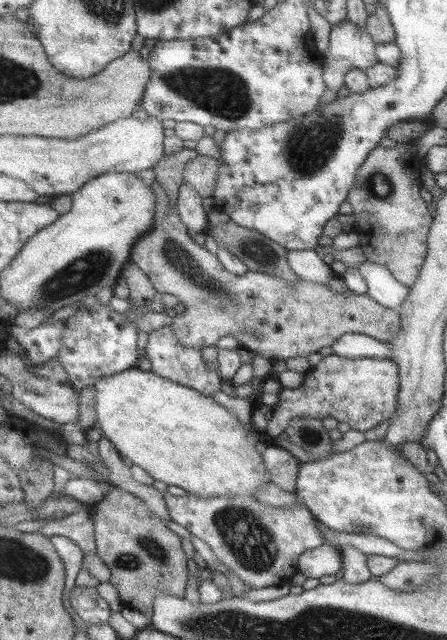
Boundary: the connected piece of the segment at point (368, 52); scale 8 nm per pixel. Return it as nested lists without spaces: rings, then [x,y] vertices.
[[[347,19],[331,26],[328,49],[320,56],[325,89],[336,93],[347,71],[376,65],[379,61],[374,50],[375,43],[364,28],[352,25]]]

